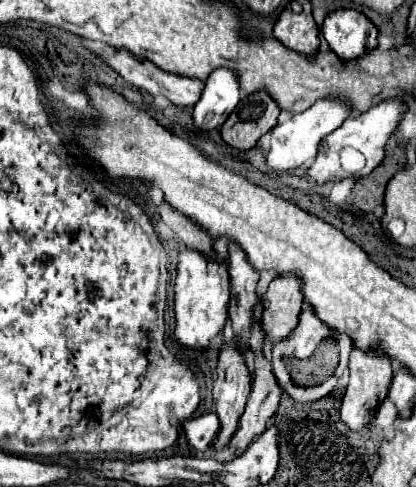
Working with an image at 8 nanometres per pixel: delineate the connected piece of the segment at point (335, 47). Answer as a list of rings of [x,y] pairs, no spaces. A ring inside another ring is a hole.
[[[335,10],[323,22],[323,38],[339,60],[349,62],[377,48],[377,28],[357,10]]]

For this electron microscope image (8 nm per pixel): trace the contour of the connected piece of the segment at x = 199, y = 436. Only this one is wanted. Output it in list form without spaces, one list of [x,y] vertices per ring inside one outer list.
[[[209,412],[199,418],[189,418],[183,424],[183,432],[187,436],[189,446],[193,446],[199,452],[211,452],[211,442],[219,430],[219,420],[217,414]]]

